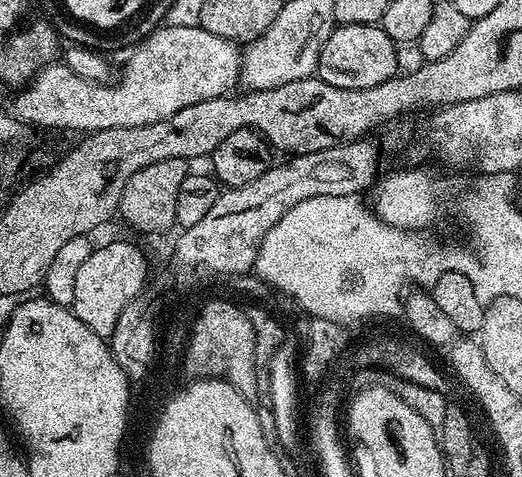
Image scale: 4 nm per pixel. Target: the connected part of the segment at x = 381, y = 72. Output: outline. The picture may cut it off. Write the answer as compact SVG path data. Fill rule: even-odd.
M340 24L326 38L316 67L319 79L335 88L369 88L397 75L398 45L384 33L379 24Z

